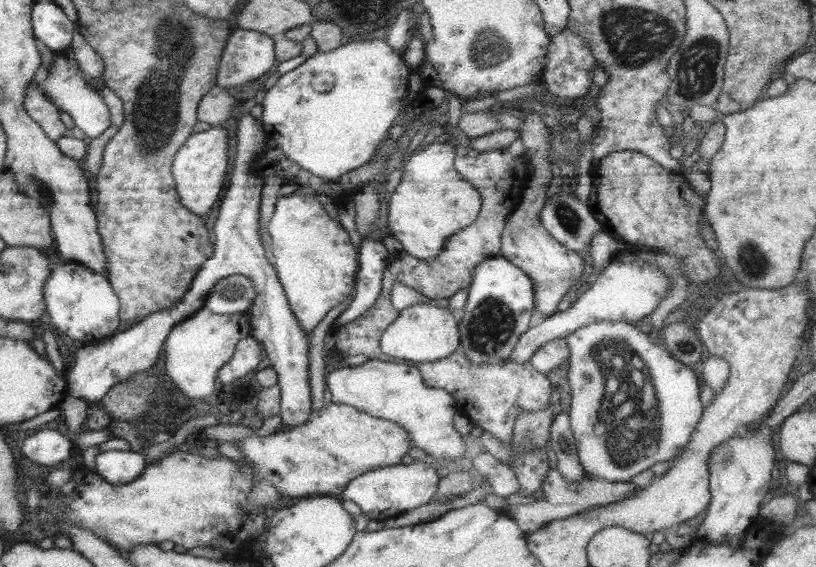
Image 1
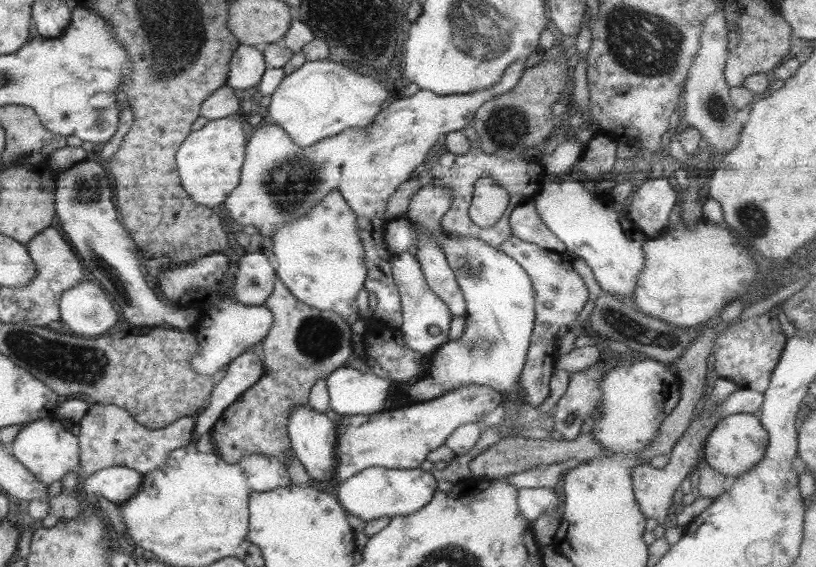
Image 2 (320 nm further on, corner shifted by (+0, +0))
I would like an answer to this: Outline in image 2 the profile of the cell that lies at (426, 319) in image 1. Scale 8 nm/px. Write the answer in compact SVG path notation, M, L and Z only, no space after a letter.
M408 251L395 254L391 261L393 282L399 290L402 310L402 324L399 326L403 341L408 348L430 356L438 347L449 340L452 315L446 304L428 286L420 262Z

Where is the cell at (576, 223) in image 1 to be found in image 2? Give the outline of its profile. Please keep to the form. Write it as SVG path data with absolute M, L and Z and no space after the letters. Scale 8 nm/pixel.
M533 199L516 206L509 216L511 234L524 242L532 242L544 249L567 255L564 242L542 222Z

